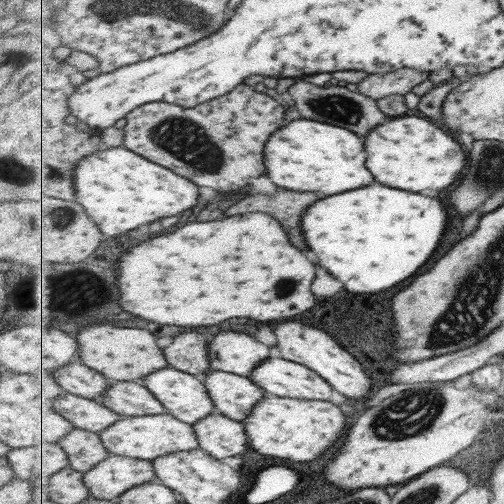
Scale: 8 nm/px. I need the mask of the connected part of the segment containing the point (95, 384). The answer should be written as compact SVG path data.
M80 360L71 361L51 373L66 392L93 400L99 400L107 394L107 389L112 384L112 380L102 372L89 368Z

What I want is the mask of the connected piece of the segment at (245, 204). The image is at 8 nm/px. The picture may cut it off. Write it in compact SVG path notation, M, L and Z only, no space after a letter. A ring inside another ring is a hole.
M277 190L269 196L246 196L245 200L237 202L229 210L225 210L225 214L235 216L235 214L247 214L247 212L267 212L283 224L291 242L299 250L309 250L309 246L303 238L303 232L301 232L301 216L319 198L323 198L323 196L317 192Z

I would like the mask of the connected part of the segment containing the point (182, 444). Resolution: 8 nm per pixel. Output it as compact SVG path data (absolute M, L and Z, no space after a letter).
M169 412L149 416L123 416L121 420L115 422L115 425L101 432L100 436L105 449L111 455L139 458L150 462L171 452L186 452L200 447L193 425L182 422Z

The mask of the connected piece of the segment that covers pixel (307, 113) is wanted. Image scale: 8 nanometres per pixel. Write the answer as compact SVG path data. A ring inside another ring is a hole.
M301 79L292 84L287 93L295 103L301 118L339 125L341 128L349 128L355 134L363 134L365 136L373 128L387 123L387 120L391 120L391 117L385 115L379 108L378 101L361 92L352 92L344 86L316 86Z

